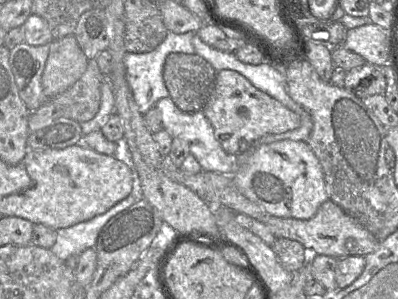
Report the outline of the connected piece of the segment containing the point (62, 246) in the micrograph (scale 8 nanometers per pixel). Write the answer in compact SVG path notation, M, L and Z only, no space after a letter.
M133 169L134 186L129 196L119 201L103 214L73 226L58 229L57 239L50 250L61 260L65 261L71 256L79 256L84 250L94 248L100 231L104 225L115 215L129 208L142 199L140 181Z

